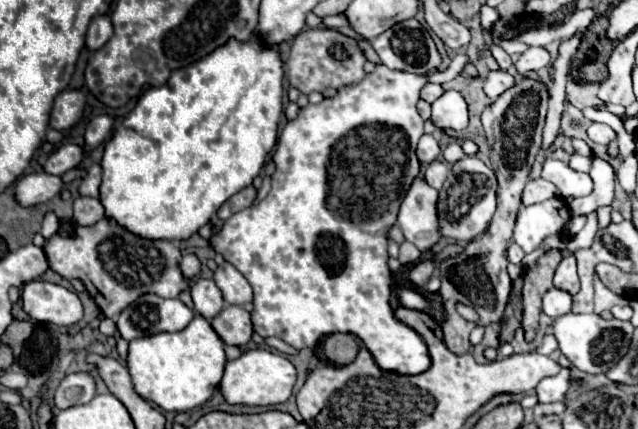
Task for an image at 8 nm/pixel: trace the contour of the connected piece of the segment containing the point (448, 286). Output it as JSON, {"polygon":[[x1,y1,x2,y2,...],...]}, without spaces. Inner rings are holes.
{"polygon":[[524,77,510,91,504,91,482,113,482,125,486,131,486,139,490,143,490,161,498,177,498,207,488,225,488,231,484,231,480,239,470,241,460,255,448,257,438,265,440,295,446,309,446,321,442,323,442,331,444,331,446,347,456,355,464,355,470,351,468,335,472,331,472,325,466,327,468,321,456,313,456,303,474,307,484,325,498,323,502,319,502,313,510,295,510,285,512,285,506,273,506,263,508,263,506,251,512,239,512,229,516,223,518,209,522,205,520,201,522,189,528,181,528,173,534,163,534,157,542,145,546,107,548,107,546,83]]}

